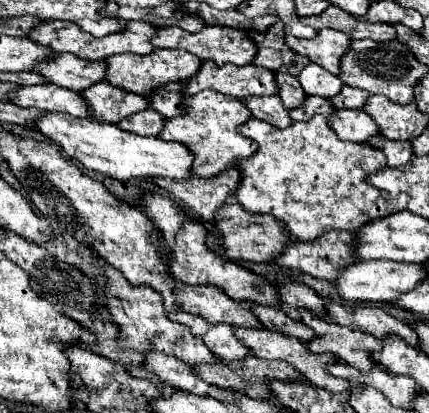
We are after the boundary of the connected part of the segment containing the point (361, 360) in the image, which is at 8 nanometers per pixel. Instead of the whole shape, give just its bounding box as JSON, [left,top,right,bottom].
[300,308,380,372]

